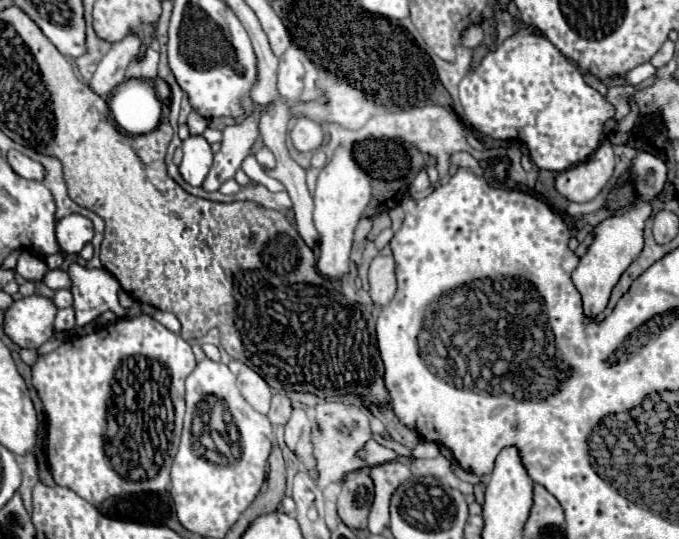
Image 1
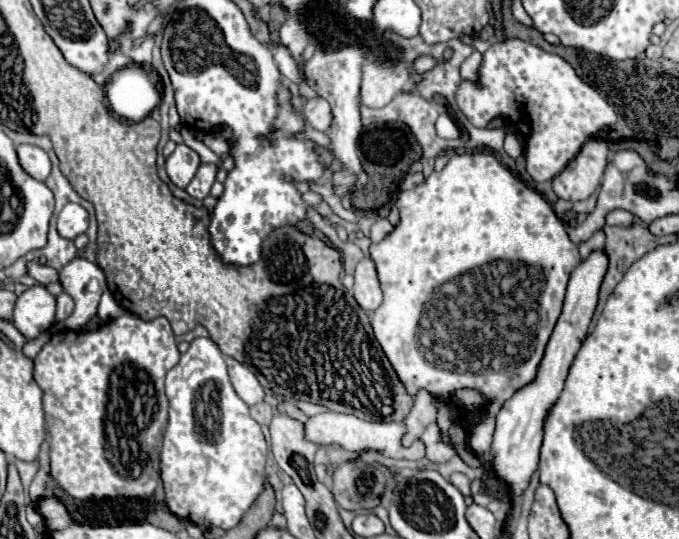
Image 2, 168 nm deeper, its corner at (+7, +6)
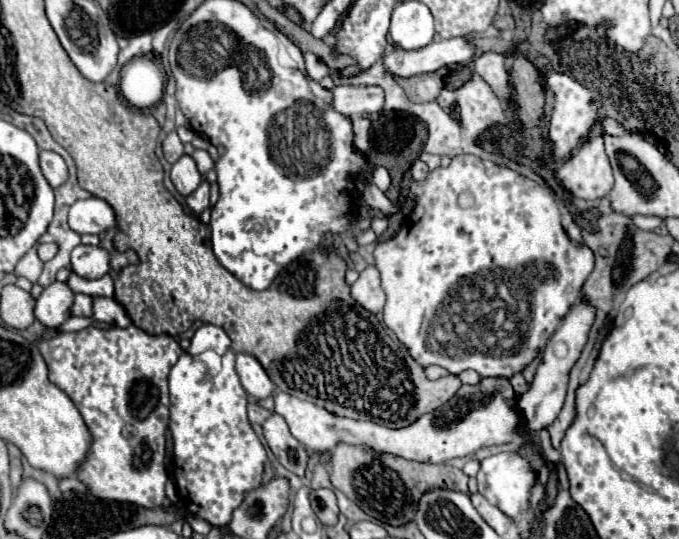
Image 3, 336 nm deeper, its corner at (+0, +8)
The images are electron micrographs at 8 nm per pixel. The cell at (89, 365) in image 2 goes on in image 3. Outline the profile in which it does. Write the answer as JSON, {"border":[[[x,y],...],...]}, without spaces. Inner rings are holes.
{"border":[[[135,324],[127,328],[95,328],[89,326],[79,332],[59,332],[51,340],[39,342],[39,350],[49,368],[49,380],[63,390],[79,414],[83,416],[89,432],[91,446],[79,464],[77,480],[101,500],[129,502],[143,508],[155,508],[165,502],[165,438],[169,426],[169,388],[167,376],[171,366],[181,356],[181,346],[169,334],[149,334]]]}

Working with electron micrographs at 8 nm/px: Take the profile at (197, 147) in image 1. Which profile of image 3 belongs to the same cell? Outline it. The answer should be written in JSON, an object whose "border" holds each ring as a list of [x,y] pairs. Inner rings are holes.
{"border":[[[183,154],[173,164],[173,168],[171,168],[171,180],[173,180],[175,188],[179,190],[179,194],[187,196],[187,194],[191,194],[199,186],[199,182],[203,180],[203,176],[199,174],[195,160],[191,156]]]}

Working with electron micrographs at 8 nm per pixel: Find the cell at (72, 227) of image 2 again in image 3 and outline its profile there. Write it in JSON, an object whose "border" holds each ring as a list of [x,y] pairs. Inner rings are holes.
{"border":[[[101,198],[77,200],[69,210],[69,228],[77,234],[99,234],[115,226],[113,208]]]}

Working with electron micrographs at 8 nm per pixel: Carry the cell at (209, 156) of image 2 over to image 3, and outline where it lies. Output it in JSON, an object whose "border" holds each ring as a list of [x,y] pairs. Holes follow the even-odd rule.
{"border":[[[195,149],[192,157],[195,158],[197,168],[199,168],[199,172],[201,172],[201,174],[205,174],[207,170],[211,170],[211,168],[213,168],[213,160],[211,160],[211,156],[209,156],[207,151]]]}

